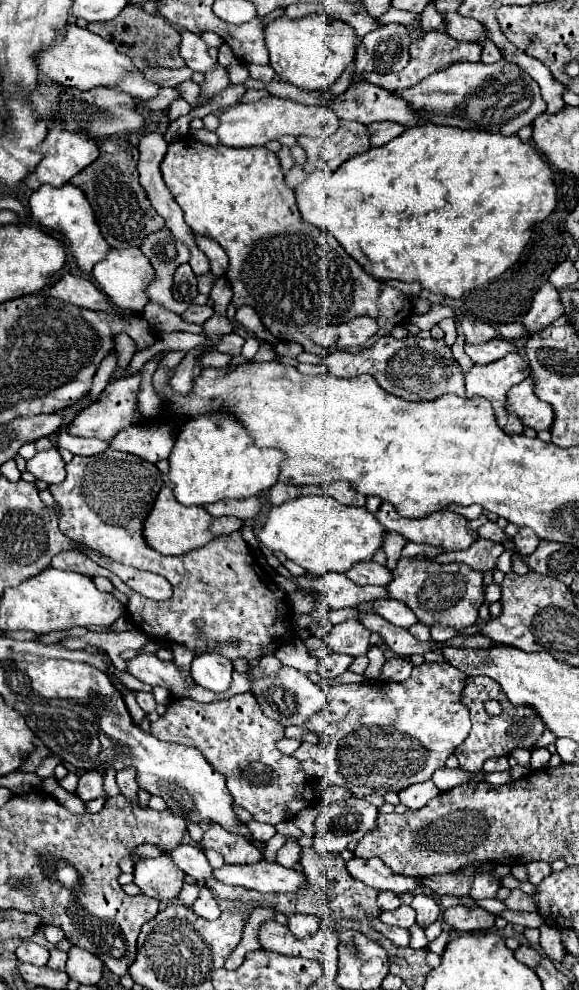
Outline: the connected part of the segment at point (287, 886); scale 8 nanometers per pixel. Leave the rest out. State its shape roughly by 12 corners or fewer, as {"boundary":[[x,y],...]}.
{"boundary":[[258,861],[216,869],[226,885],[260,893],[298,891],[302,873]]}

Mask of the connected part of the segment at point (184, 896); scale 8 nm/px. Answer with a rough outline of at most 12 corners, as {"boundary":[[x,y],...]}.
{"boundary":[[184,885],[178,893],[178,901],[192,905],[198,899],[196,885]]}

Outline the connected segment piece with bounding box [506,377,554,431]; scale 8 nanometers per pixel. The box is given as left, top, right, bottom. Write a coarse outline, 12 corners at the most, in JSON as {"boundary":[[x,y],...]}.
{"boundary":[[532,377],[510,389],[506,409],[536,431],[550,429],[554,409],[538,399]]}

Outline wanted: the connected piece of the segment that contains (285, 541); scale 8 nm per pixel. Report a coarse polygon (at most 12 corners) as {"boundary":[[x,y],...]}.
{"boundary":[[328,495],[274,505],[258,539],[318,577],[372,559],[382,525]]}

